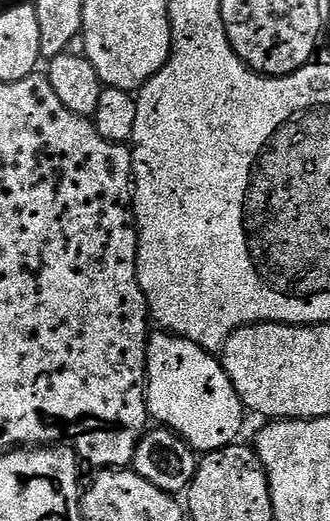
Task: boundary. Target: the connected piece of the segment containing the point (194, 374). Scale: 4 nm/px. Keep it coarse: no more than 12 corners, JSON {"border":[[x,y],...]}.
{"border":[[147,338],[147,412],[200,454],[236,444],[243,400],[223,362]]}

